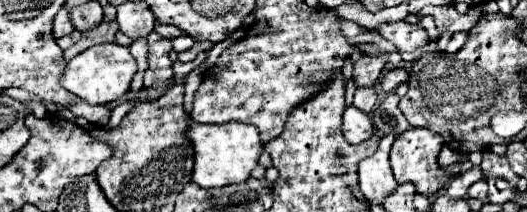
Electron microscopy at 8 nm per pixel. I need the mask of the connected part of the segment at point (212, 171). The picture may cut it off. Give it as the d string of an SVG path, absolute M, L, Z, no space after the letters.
M191 123L187 137L193 141L195 147L195 167L193 167L193 181L199 187L213 187L221 189L227 185L241 185L251 177L251 171L259 163L259 155L263 151L259 129L245 123L223 123L223 125L203 125Z

